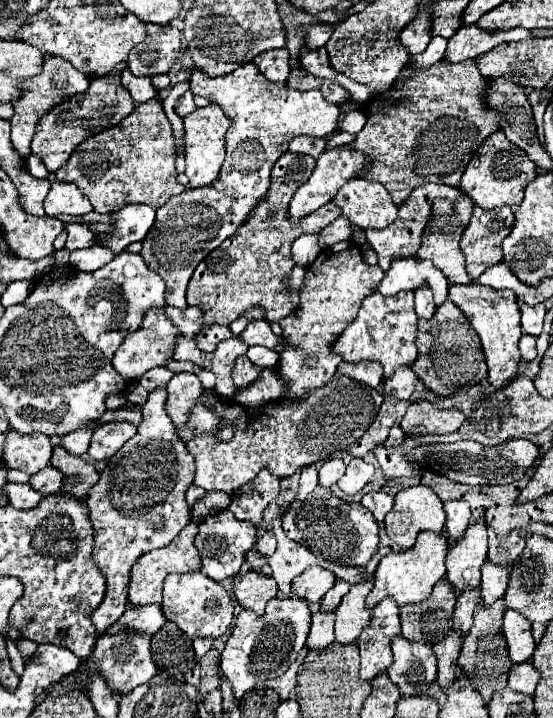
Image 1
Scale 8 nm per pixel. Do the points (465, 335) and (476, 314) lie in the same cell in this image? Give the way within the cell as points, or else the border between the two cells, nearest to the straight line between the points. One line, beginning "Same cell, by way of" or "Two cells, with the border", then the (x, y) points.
Two cells, with the border (448, 300), (457, 305), (457, 308), (463, 312), (465, 318), (471, 323), (473, 330), (479, 335), (488, 368), (488, 379)

